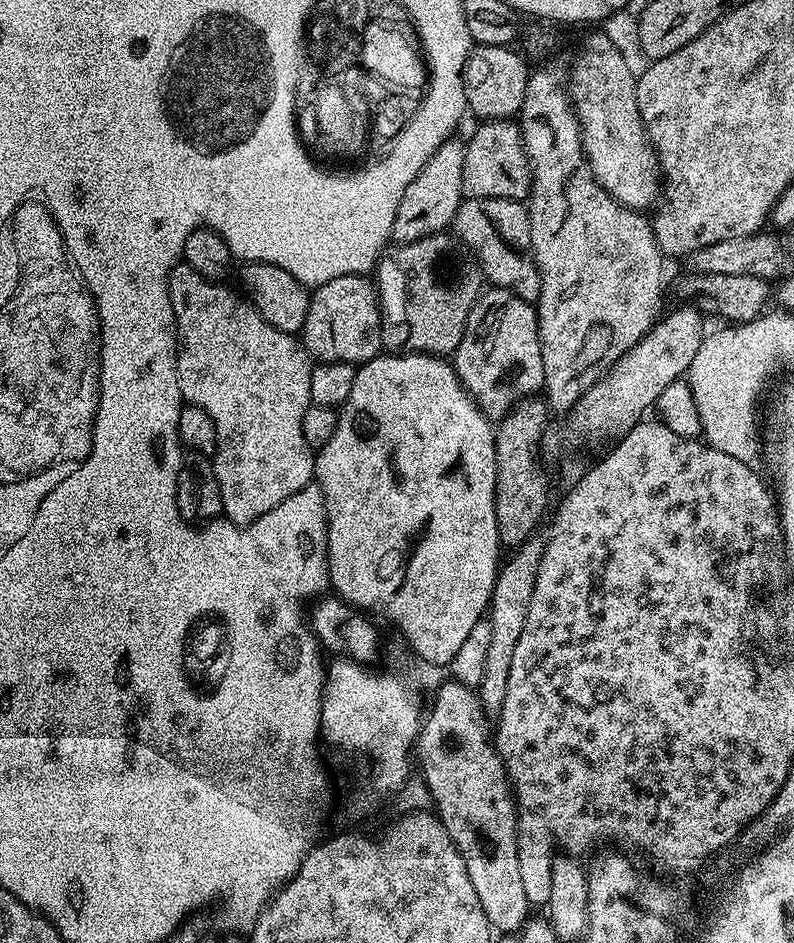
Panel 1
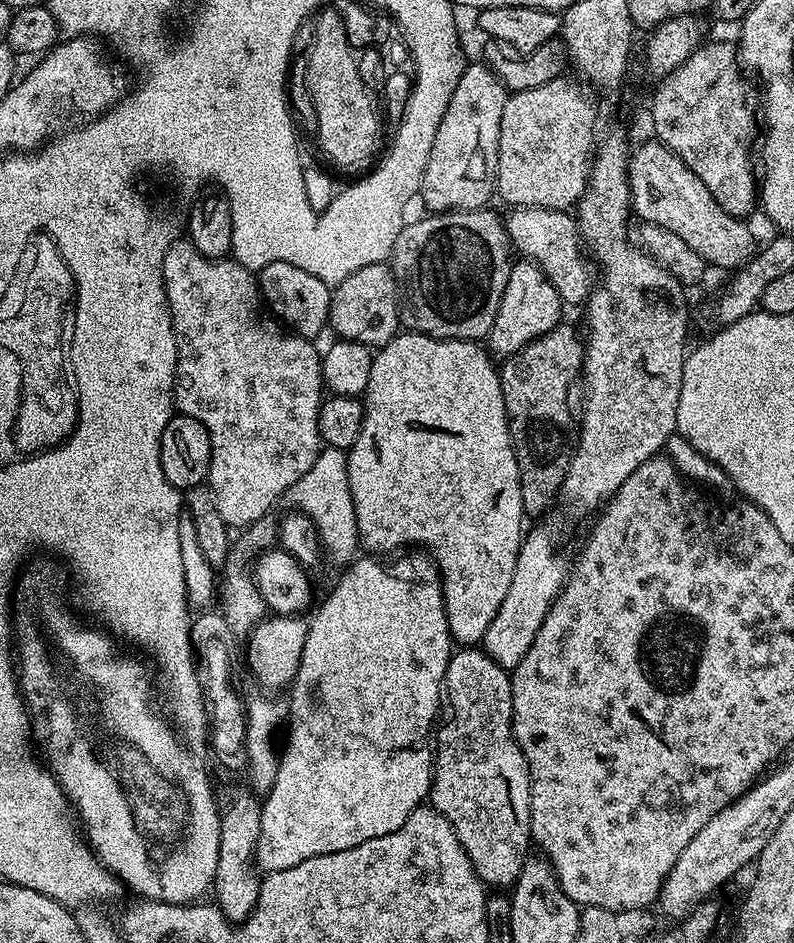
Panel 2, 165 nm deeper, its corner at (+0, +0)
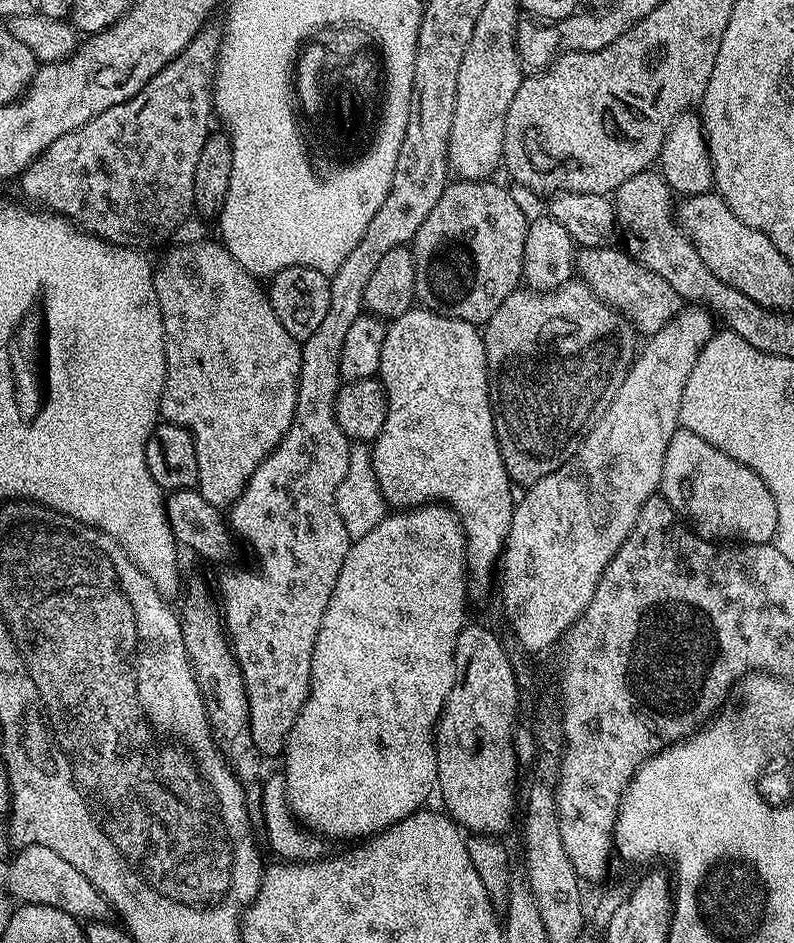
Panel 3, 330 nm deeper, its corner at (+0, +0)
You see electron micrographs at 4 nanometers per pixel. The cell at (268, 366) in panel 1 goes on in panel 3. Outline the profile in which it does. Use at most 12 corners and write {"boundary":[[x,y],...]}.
{"boundary":[[223,243],[154,268],[160,415],[227,509],[290,430],[300,346]]}

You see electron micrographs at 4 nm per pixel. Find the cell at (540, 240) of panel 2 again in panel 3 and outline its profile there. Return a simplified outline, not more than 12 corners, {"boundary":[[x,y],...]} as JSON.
{"boundary":[[616,246],[574,268],[603,304],[651,334],[680,313],[670,282]]}

